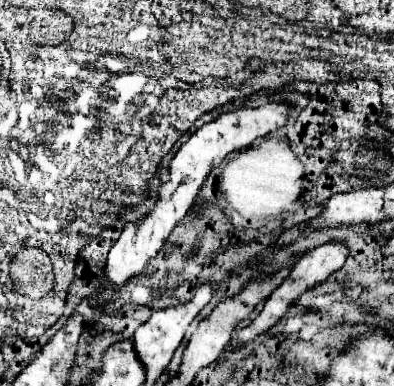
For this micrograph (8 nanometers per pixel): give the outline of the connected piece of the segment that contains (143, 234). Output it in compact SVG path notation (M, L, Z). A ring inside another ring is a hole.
M266 103L258 109L236 109L230 113L222 113L214 121L196 129L190 135L190 139L178 149L176 157L170 161L170 167L168 167L170 177L160 187L160 197L154 205L154 211L148 217L144 217L138 225L132 225L132 223L126 225L126 229L122 231L118 241L112 245L112 249L108 253L108 261L102 269L104 271L102 283L108 283L110 287L120 287L128 279L140 275L144 271L144 267L148 265L148 261L166 243L172 229L178 225L178 221L192 207L202 183L206 181L206 177L212 171L212 165L216 161L224 159L230 151L248 147L252 141L266 137L274 129L282 127L288 119L288 111L290 111L290 107L286 103Z

